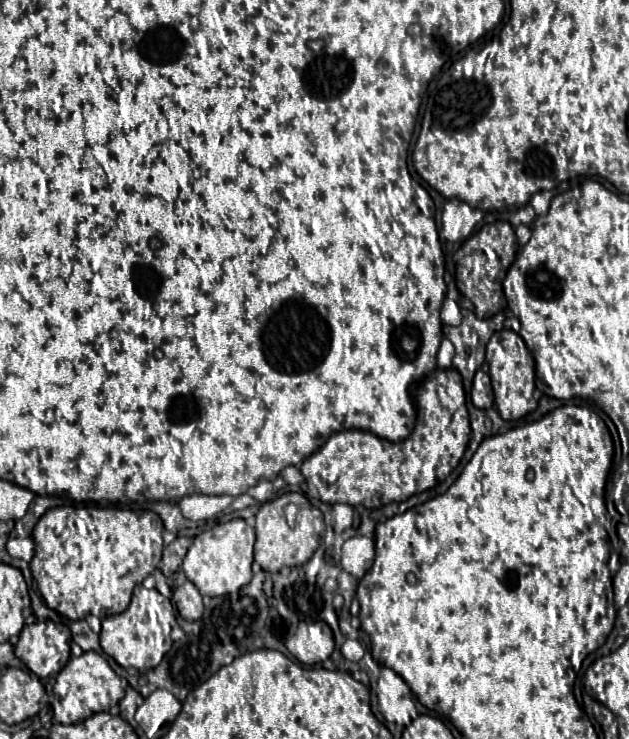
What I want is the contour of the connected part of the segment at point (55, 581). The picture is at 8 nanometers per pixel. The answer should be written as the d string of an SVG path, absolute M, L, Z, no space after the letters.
M53 507L33 529L35 557L31 573L37 581L49 609L55 609L67 619L85 619L87 615L109 617L123 613L131 601L133 587L139 585L161 561L163 523L153 511L133 511L117 507Z

